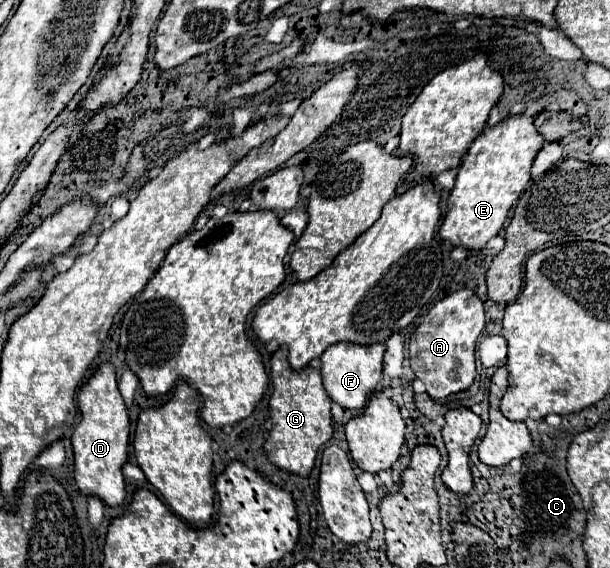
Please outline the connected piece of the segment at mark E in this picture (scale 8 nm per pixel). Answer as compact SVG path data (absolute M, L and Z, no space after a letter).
M507 115L497 125L487 127L477 135L461 161L455 187L447 201L449 211L439 229L443 239L473 251L483 249L487 241L501 231L511 205L519 199L523 187L531 179L531 165L545 143L533 121L535 115Z

